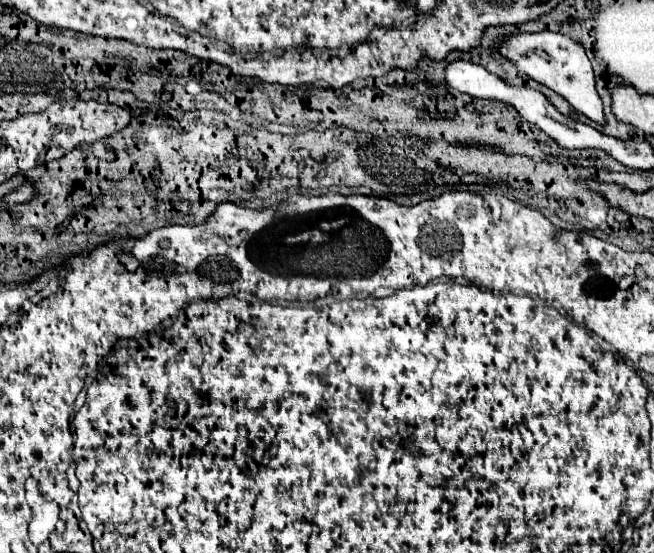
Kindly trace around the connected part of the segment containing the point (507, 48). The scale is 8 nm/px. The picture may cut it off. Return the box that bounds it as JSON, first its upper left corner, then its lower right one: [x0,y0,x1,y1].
[502,30,606,126]

